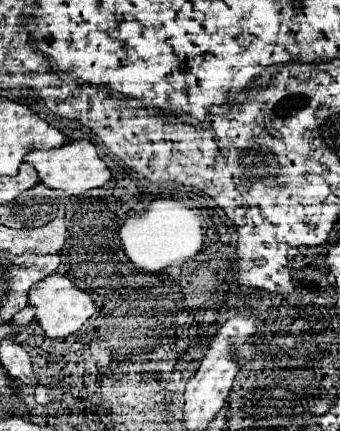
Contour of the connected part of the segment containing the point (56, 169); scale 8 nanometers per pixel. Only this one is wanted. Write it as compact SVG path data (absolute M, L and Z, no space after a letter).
M89 140L67 142L67 144L63 144L59 148L51 148L51 150L33 150L23 160L37 170L41 184L45 184L47 188L63 190L67 196L79 196L85 190L99 188L111 178L111 170L97 156L97 150Z

